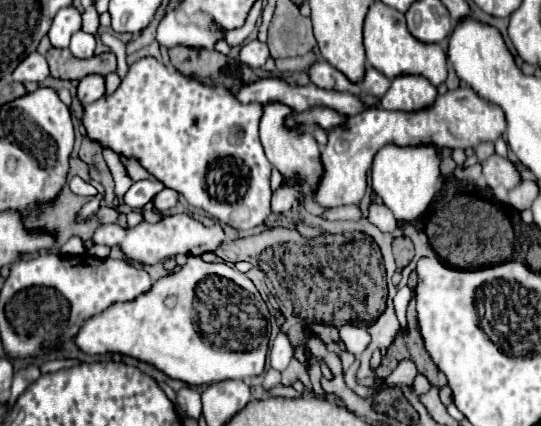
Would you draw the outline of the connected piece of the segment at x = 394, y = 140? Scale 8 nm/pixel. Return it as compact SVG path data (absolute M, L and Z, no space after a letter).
M458 87L440 95L432 107L418 113L402 113L402 111L386 111L386 109L368 109L360 115L352 117L352 127L348 131L336 131L336 135L328 135L328 145L322 149L324 163L324 179L316 191L316 201L324 207L340 207L360 203L368 185L368 171L372 167L374 155L384 145L396 147L420 147L420 145L436 145L448 149L466 149L476 147L484 141L496 141L506 131L504 111L482 99L474 93L472 87Z

